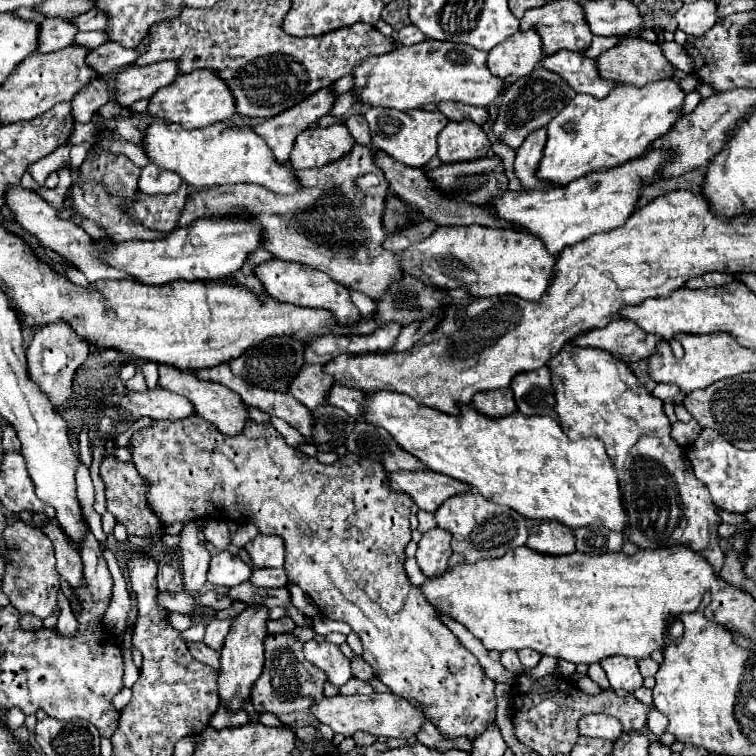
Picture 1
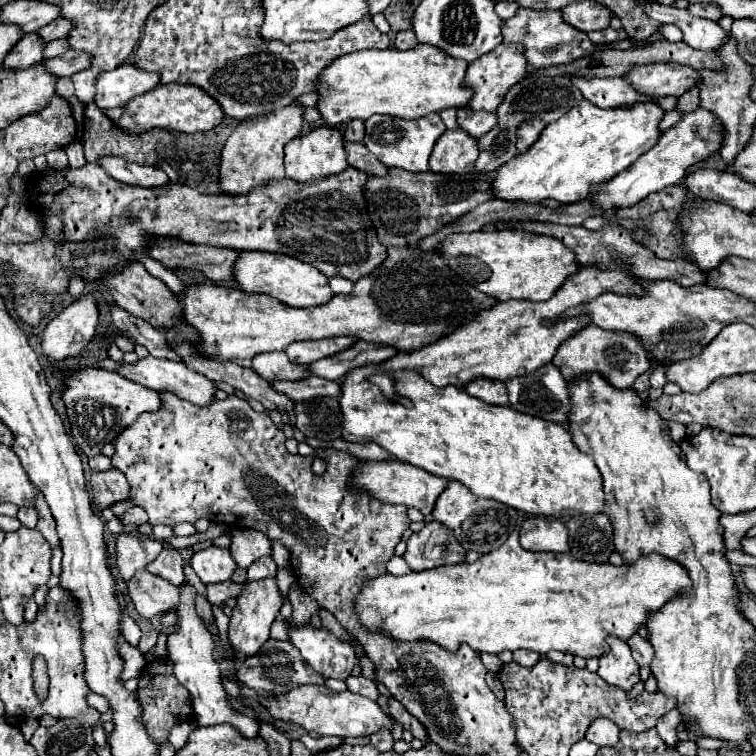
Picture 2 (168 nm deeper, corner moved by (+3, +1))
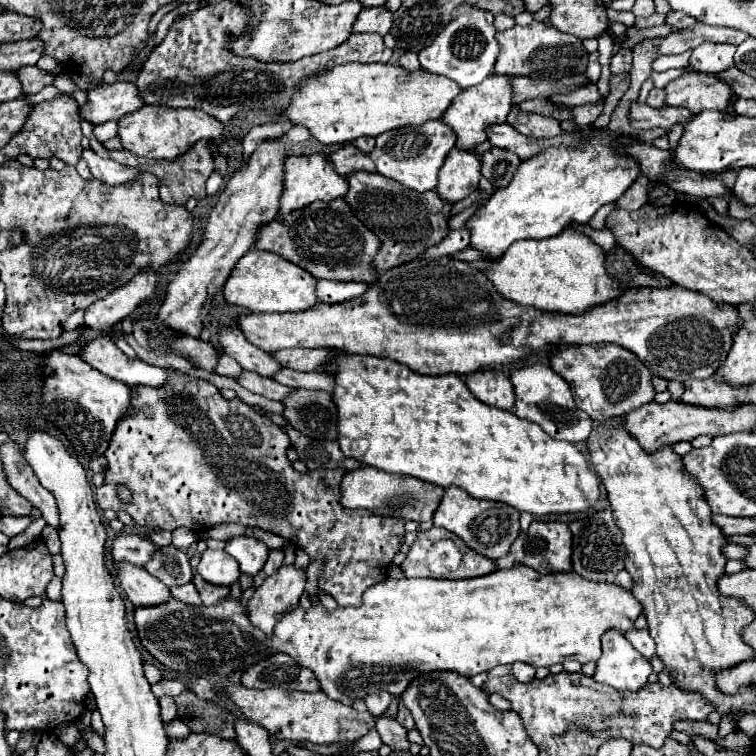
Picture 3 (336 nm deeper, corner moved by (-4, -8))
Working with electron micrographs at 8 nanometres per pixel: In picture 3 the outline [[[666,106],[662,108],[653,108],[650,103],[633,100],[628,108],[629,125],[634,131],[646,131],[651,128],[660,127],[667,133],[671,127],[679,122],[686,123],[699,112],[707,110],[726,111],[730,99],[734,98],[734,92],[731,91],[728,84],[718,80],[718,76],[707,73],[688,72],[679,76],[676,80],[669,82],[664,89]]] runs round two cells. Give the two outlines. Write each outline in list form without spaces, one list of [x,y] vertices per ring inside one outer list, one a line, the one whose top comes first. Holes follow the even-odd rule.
[[[688,72],[669,82],[664,96],[666,105],[685,108],[696,115],[707,110],[726,111],[735,95],[728,84],[718,80],[718,76]]]
[[[637,99],[633,100],[628,108],[629,125],[634,131],[660,127],[668,133],[673,125],[686,123],[693,116],[685,108],[670,105],[653,108],[649,102],[639,102]]]

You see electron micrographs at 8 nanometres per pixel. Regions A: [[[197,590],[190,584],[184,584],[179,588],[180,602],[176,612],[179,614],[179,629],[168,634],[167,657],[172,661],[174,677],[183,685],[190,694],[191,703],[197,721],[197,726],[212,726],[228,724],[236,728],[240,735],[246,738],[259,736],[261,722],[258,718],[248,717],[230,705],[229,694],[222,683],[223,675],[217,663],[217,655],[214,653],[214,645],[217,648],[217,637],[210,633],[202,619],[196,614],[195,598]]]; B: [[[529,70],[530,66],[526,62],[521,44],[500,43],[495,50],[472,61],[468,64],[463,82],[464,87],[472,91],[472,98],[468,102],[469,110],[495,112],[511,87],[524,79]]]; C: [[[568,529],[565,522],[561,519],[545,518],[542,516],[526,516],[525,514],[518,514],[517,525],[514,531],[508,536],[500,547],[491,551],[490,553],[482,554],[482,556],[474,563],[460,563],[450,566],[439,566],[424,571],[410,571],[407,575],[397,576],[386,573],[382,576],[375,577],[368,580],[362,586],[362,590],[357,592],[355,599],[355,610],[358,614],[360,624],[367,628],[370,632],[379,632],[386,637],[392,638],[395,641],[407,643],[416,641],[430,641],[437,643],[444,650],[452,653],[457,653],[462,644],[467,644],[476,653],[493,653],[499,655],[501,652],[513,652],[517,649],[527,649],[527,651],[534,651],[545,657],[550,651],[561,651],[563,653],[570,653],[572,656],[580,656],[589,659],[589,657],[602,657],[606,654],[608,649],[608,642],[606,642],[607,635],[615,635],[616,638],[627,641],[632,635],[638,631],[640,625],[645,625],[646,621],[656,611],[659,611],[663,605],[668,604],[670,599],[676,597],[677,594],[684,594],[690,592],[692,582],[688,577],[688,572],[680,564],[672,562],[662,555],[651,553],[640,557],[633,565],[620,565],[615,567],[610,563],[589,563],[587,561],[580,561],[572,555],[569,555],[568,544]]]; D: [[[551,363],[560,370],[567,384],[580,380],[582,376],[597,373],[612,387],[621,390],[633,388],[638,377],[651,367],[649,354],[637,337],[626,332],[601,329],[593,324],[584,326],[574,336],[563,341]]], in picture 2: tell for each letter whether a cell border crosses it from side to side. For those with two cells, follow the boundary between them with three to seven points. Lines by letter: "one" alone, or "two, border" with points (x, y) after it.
A: one
B: one
C: two, border (526, 516), (518, 529), (518, 542), (525, 550), (568, 552)
D: one

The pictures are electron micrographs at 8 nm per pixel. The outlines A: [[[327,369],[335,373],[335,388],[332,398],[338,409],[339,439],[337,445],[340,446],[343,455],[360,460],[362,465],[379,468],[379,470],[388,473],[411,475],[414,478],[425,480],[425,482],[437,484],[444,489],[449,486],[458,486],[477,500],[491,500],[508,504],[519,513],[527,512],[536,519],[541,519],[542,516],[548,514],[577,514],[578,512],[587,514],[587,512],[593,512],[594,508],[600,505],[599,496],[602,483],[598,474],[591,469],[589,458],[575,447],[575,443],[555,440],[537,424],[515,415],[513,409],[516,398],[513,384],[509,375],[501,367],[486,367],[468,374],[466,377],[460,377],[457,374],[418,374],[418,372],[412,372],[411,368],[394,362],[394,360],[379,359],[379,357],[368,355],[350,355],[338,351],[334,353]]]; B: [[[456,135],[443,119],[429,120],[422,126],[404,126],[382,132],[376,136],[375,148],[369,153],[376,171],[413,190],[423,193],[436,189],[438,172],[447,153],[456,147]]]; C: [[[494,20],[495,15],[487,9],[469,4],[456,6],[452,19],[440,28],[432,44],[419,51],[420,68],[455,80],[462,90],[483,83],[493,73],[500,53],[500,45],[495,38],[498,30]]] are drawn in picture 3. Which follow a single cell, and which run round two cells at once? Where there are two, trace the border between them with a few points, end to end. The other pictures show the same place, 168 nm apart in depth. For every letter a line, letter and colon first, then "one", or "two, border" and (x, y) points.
A: two, border (464, 377), (463, 380), (466, 387), (479, 400), (494, 407), (512, 410)
B: one
C: one

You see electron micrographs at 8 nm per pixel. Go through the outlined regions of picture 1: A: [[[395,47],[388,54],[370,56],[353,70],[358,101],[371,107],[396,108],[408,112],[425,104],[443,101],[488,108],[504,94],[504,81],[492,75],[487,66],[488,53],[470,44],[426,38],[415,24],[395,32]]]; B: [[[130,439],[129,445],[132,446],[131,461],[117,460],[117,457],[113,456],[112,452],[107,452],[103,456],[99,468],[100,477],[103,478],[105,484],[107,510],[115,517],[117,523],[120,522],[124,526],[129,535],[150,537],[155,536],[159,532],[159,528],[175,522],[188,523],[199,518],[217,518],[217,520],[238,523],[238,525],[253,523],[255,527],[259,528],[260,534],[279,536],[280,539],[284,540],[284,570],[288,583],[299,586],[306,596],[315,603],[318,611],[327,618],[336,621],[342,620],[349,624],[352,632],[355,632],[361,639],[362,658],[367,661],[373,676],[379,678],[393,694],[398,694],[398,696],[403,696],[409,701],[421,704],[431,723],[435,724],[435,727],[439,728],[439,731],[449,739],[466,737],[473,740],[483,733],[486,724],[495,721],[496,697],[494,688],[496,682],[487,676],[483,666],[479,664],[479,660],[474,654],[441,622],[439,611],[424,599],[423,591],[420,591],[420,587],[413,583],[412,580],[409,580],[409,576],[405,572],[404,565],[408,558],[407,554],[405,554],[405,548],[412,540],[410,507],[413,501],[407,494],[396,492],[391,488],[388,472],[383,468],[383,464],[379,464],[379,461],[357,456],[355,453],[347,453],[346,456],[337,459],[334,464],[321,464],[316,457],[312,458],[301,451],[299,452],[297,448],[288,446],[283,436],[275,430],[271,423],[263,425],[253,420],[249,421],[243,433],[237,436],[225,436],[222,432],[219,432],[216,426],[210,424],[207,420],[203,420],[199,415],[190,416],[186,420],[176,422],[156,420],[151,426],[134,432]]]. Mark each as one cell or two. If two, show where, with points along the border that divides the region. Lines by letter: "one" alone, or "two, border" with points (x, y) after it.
A: two, border (426, 38), (410, 45), (397, 44)
B: two, border (131, 460), (138, 473), (147, 483), (146, 499), (150, 509), (164, 525)

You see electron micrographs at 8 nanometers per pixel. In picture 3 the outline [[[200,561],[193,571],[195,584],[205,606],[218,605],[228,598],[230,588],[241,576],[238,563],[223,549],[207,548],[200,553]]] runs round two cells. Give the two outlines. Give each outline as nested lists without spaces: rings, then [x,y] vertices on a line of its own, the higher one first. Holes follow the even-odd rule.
[[[207,548],[200,553],[200,561],[194,568],[207,583],[216,586],[231,587],[241,576],[238,563],[223,549],[211,550]]]
[[[194,571],[192,581],[199,591],[201,601],[205,606],[210,607],[218,605],[219,602],[228,598],[230,595],[229,587],[216,586],[215,584],[207,583],[207,581],[205,581],[199,573],[196,573]]]

